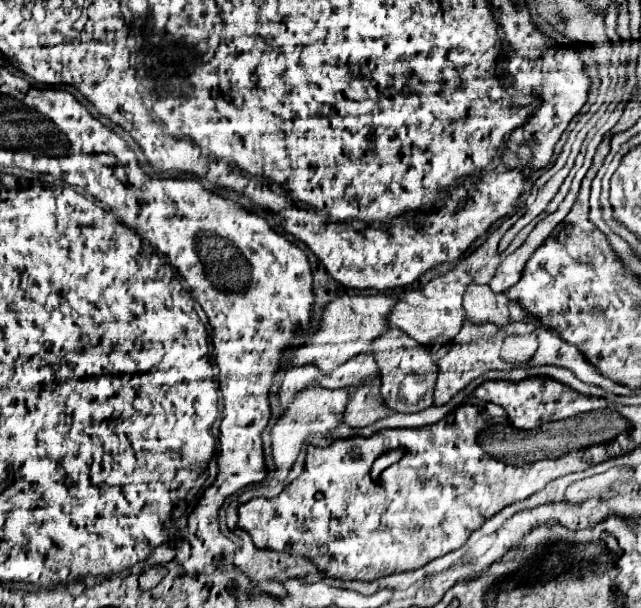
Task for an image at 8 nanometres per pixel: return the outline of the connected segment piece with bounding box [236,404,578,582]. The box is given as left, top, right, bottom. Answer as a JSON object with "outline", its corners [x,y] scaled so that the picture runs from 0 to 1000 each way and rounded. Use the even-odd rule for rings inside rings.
{"outline":[[[727,664],[711,671],[693,691],[683,694],[683,724],[674,701],[661,704],[624,704],[593,707],[577,720],[537,720],[524,724],[512,737],[480,734],[474,757],[474,776],[440,806],[437,816],[421,822],[393,819],[371,836],[371,868],[387,875],[402,901],[431,908],[459,908],[487,918],[515,951],[534,954],[590,954],[596,947],[633,938],[652,938],[668,924],[718,901],[739,872],[746,872],[761,852],[780,842],[786,832],[817,822],[846,806],[858,789],[889,776],[889,763],[902,753],[886,747],[867,757],[842,757],[821,766],[793,766],[746,737],[746,717],[755,704],[749,697],[727,697]],[[615,737],[633,737],[624,760],[612,763],[596,780],[596,796],[583,796],[577,770],[583,757]]]}

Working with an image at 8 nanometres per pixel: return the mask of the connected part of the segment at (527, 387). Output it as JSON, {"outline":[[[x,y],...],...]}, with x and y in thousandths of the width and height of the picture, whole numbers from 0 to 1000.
{"outline":[[[821,622],[811,628],[764,625],[739,641],[739,655],[783,668],[793,678],[796,697],[802,697],[811,707],[830,707],[833,701],[842,701],[861,691],[889,688],[889,684],[908,681],[911,671],[917,671],[917,651],[902,648],[892,638],[858,622]]]}

